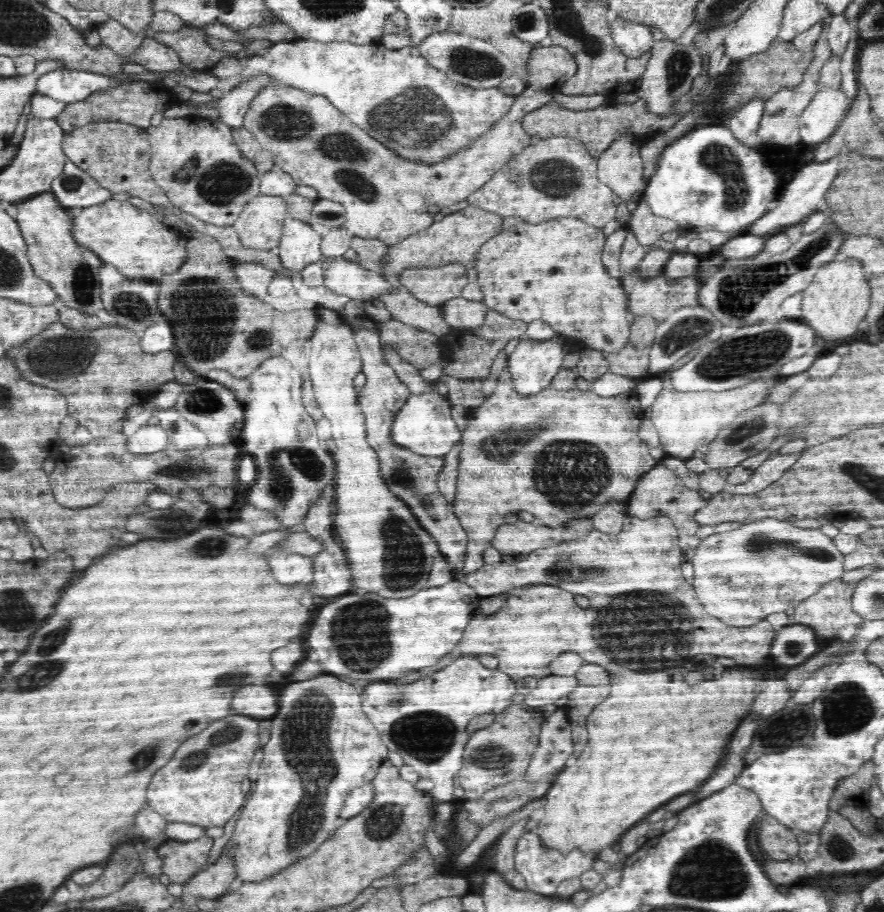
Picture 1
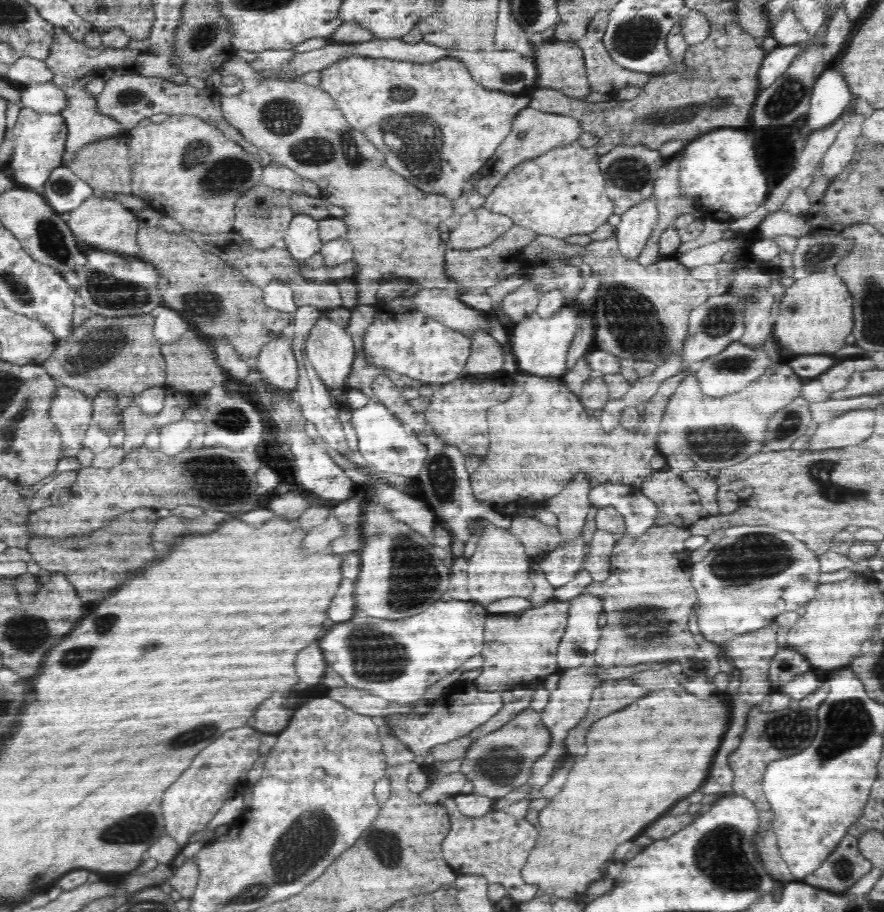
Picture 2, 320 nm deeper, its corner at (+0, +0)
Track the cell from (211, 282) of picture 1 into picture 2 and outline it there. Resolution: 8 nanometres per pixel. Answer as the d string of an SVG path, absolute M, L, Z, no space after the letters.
M147 207L136 216L140 220L138 256L158 269L157 285L164 304L186 318L200 334L234 342L236 352L248 360L258 356L267 342L280 336L293 322L292 313L270 308L263 301L261 287L248 283L238 269L222 262L217 255L202 250L189 233L171 233L162 228L160 218L163 216L157 210Z

